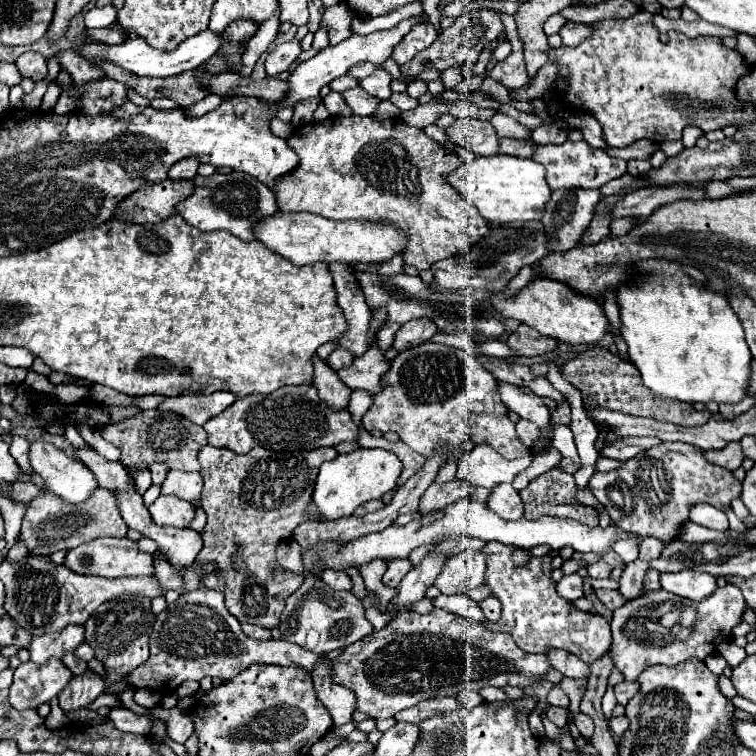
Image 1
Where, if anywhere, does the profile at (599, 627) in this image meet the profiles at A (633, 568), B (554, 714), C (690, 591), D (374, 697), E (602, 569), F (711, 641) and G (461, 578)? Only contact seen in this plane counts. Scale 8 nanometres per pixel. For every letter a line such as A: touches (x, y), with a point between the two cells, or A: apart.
A: apart
B: apart
C: apart
D: touches (519, 646)
E: apart
F: touches (611, 637)
G: touches (486, 565)

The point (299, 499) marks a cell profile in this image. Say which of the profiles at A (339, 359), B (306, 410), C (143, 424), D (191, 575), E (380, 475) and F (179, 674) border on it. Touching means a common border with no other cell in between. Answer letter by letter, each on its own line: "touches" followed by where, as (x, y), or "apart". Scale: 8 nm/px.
A: apart
B: touches (267, 449)
C: touches (197, 457)
D: touches (208, 573)
E: touches (313, 490)
F: touches (224, 602)

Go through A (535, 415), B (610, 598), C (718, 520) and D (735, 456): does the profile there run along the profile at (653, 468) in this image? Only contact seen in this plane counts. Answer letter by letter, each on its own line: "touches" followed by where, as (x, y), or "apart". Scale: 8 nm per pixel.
A: apart
B: apart
C: touches (708, 504)
D: touches (716, 464)

